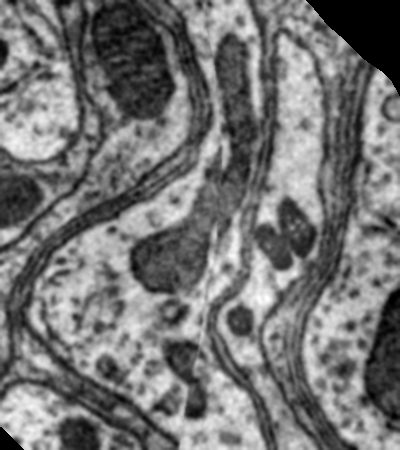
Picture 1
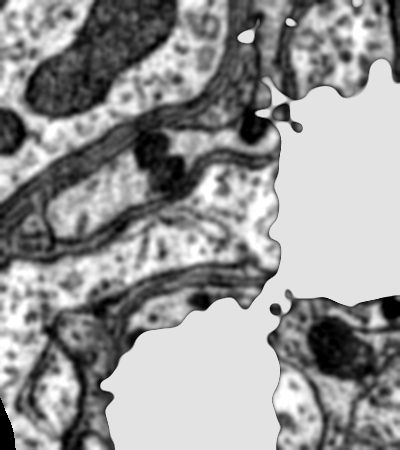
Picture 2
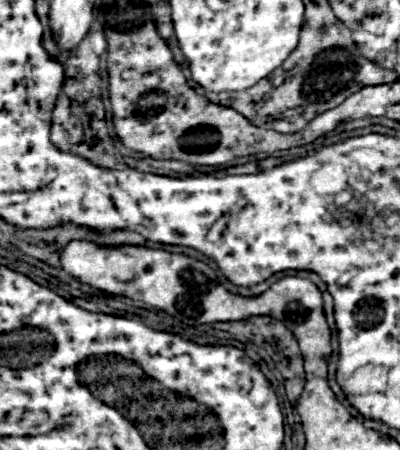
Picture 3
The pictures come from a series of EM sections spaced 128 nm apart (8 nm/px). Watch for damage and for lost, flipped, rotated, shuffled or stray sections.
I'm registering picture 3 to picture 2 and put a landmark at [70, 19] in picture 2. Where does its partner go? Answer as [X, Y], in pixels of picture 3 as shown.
[122, 440]

